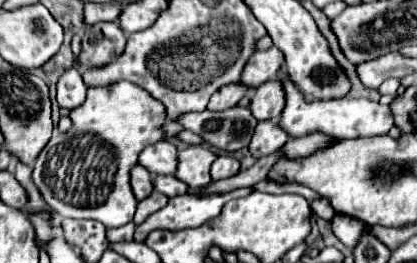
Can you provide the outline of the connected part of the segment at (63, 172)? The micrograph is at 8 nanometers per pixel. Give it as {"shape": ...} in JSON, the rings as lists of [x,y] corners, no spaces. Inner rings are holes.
{"shape":[[[120,82],[108,88],[88,88],[86,102],[72,110],[70,118],[74,128],[60,140],[70,148],[44,148],[34,162],[34,184],[60,216],[98,220],[106,230],[132,222],[138,202],[128,186],[128,170],[146,146],[162,140],[164,106],[136,84]],[[96,142],[108,142],[108,148],[100,148]]]}

